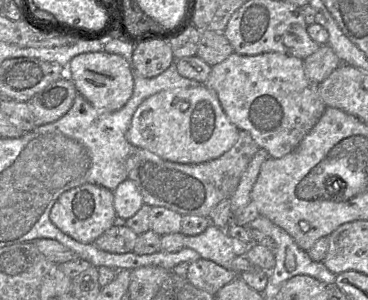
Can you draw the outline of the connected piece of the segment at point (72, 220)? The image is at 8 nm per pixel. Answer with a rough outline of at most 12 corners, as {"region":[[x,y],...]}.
{"region":[[83,184],[64,192],[51,222],[93,244],[116,218],[114,195]]}

